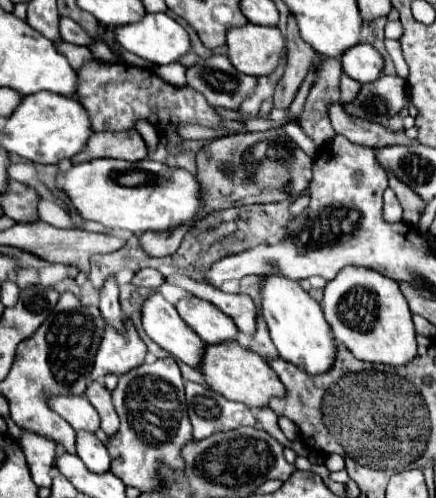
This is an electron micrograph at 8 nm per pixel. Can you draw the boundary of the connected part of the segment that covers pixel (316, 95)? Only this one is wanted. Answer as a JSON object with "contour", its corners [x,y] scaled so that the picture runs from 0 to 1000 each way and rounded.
{"contour":[[[736,112],[727,120],[727,149],[732,149],[727,169],[713,177],[700,205],[700,221],[686,233],[681,249],[727,293],[741,293],[755,289],[755,281],[764,281],[768,273],[764,253],[755,249],[750,213],[759,205],[778,205],[778,157],[782,157],[778,120]]]}

